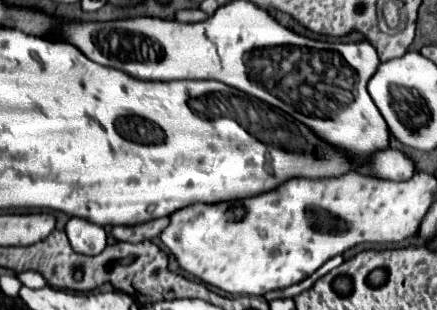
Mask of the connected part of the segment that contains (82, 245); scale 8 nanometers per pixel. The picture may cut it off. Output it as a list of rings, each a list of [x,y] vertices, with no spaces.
[[[70,218],[66,224],[66,234],[70,236],[70,244],[78,254],[96,256],[106,248],[106,230],[102,226],[90,224],[88,220]]]

